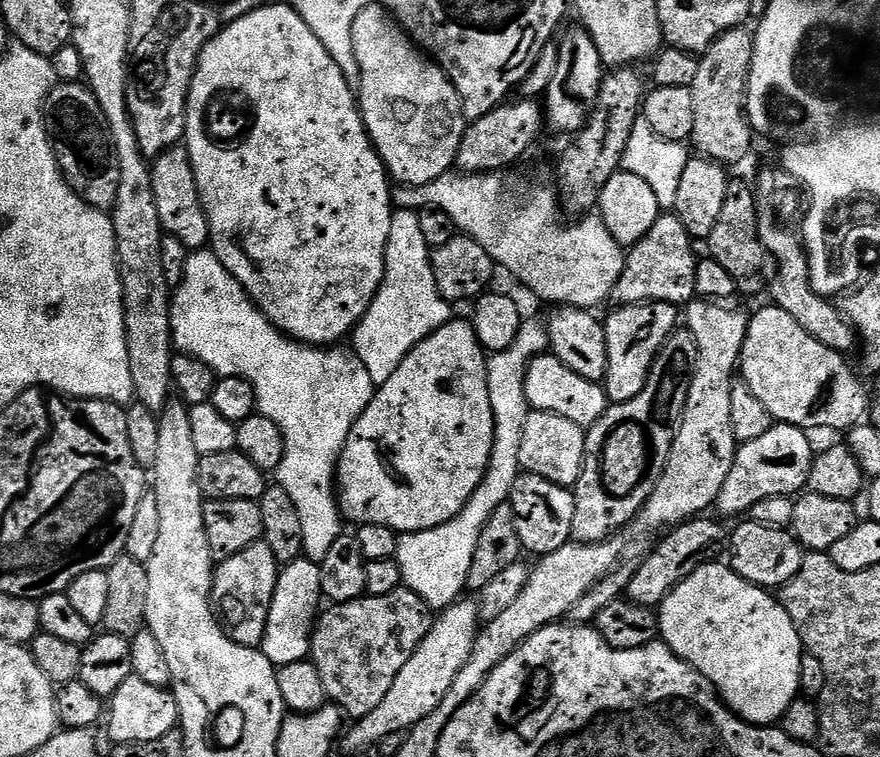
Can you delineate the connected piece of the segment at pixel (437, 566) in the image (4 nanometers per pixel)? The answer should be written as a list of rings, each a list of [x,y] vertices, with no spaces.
[[[528,318],[518,330],[518,338],[514,338],[514,346],[488,356],[488,389],[492,395],[494,414],[494,446],[488,472],[467,506],[450,522],[430,530],[405,532],[396,541],[394,558],[402,570],[403,587],[422,597],[433,610],[451,608],[465,595],[470,562],[474,562],[474,550],[478,550],[478,538],[482,538],[482,530],[486,522],[490,522],[490,514],[494,514],[498,506],[508,503],[514,482],[522,474],[522,429],[526,427],[530,411],[527,398],[528,367],[536,356],[545,355],[549,348],[547,327]]]

